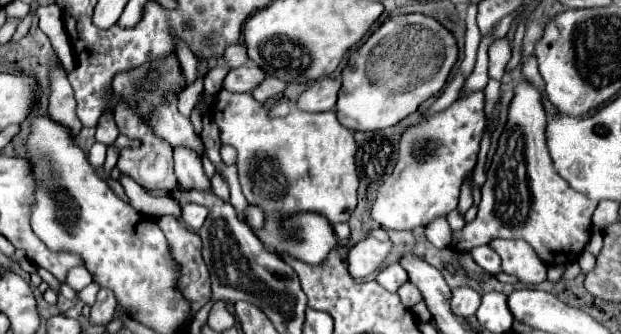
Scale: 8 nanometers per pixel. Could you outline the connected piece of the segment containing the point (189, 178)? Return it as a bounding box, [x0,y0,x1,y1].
[173,146,211,190]

